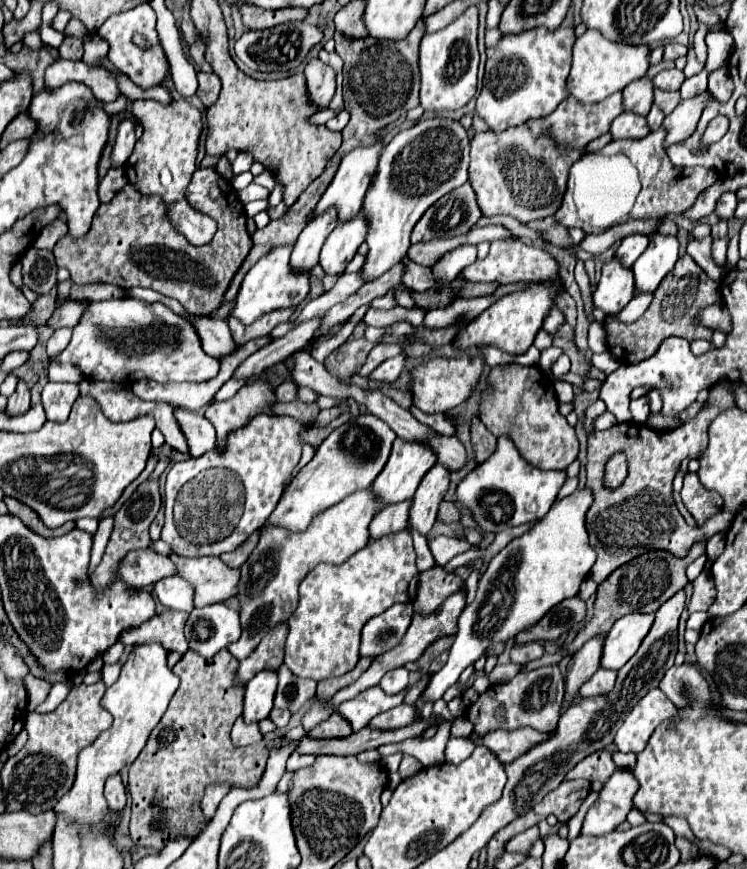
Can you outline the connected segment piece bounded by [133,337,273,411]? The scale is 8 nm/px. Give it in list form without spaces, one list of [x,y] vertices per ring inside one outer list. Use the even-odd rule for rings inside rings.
[[[259,337],[235,351],[231,357],[221,359],[221,371],[217,377],[205,383],[171,383],[171,385],[159,385],[155,381],[137,381],[133,385],[133,393],[145,401],[163,401],[187,411],[197,411],[205,405],[211,403],[213,393],[227,381],[231,379],[231,373],[235,371],[235,365],[239,361],[245,361],[251,353],[261,349],[263,345],[269,345],[273,339],[271,337]]]

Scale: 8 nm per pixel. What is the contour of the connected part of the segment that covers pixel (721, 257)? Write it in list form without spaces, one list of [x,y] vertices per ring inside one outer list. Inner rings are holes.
[[[723,237],[723,239],[713,239],[711,255],[713,255],[713,259],[715,259],[715,263],[719,265],[719,267],[723,267],[725,265],[725,251],[727,251],[727,243],[729,243],[729,237]]]

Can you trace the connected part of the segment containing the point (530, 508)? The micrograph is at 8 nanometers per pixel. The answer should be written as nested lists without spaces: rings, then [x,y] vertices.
[[[509,435],[497,437],[497,449],[493,455],[469,471],[457,485],[457,501],[471,511],[471,517],[479,531],[497,533],[515,525],[531,523],[543,517],[553,501],[557,499],[563,483],[567,481],[565,471],[543,471],[529,465],[517,451]]]

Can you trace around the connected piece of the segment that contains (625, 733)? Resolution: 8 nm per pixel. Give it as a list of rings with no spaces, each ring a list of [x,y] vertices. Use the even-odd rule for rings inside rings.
[[[659,687],[651,689],[631,709],[625,723],[617,731],[617,735],[615,735],[617,749],[623,751],[623,753],[627,753],[627,751],[633,751],[633,753],[643,751],[649,737],[653,735],[653,731],[661,723],[673,719],[675,715],[679,715],[679,707],[673,701],[669,701]]]

